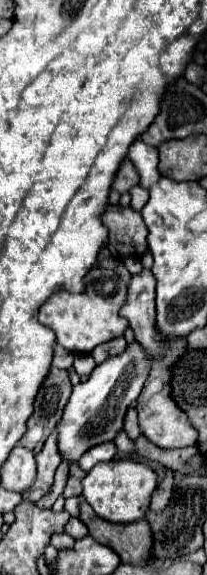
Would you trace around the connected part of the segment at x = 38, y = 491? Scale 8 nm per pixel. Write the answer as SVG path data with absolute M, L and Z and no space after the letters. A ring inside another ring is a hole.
M54 428L54 432L48 436L44 448L40 454L36 454L36 466L38 466L38 474L36 474L36 480L34 484L30 486L30 490L22 492L22 498L24 500L30 500L30 502L38 502L46 492L48 488L52 486L52 480L54 480L54 472L60 464L62 456L60 456L60 450L58 450L58 428Z

